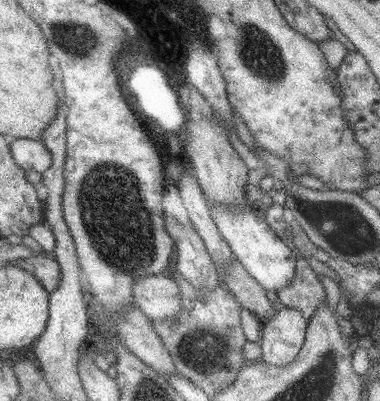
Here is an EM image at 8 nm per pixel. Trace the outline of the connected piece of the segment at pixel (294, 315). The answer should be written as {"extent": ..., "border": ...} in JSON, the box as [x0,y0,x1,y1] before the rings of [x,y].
{"extent":[261,307,308,366],"border":[[[295,307],[273,313],[261,325],[262,360],[274,366],[286,366],[295,361],[306,339],[308,322]]]}

